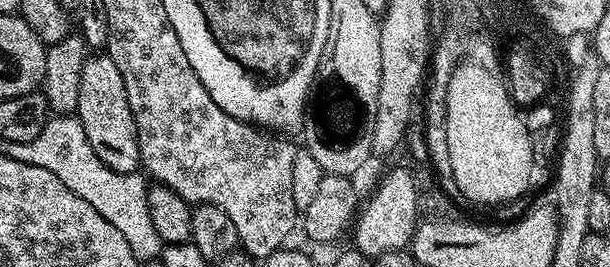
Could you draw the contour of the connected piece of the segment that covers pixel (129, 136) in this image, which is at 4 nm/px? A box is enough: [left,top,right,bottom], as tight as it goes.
[76,57,142,174]

